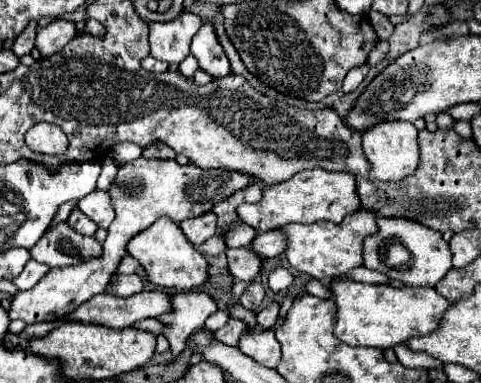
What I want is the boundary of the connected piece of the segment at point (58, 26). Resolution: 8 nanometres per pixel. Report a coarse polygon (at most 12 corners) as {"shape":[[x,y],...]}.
{"shape":[[56,19],[36,29],[36,49],[46,59],[74,35],[72,21]]}

